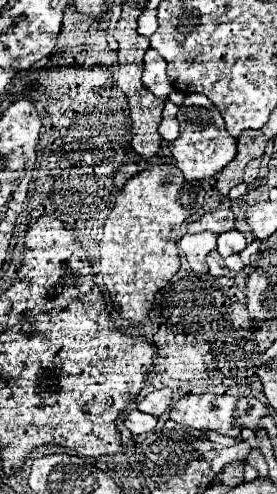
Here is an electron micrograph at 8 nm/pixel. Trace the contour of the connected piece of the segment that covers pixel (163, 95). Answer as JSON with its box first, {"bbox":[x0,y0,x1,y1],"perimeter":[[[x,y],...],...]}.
{"bbox":[143,48,173,100],"perimeter":[[[149,48],[143,60],[143,84],[161,100],[167,100],[169,94],[173,92],[173,84],[167,78],[165,68],[167,68],[165,60]]]}

